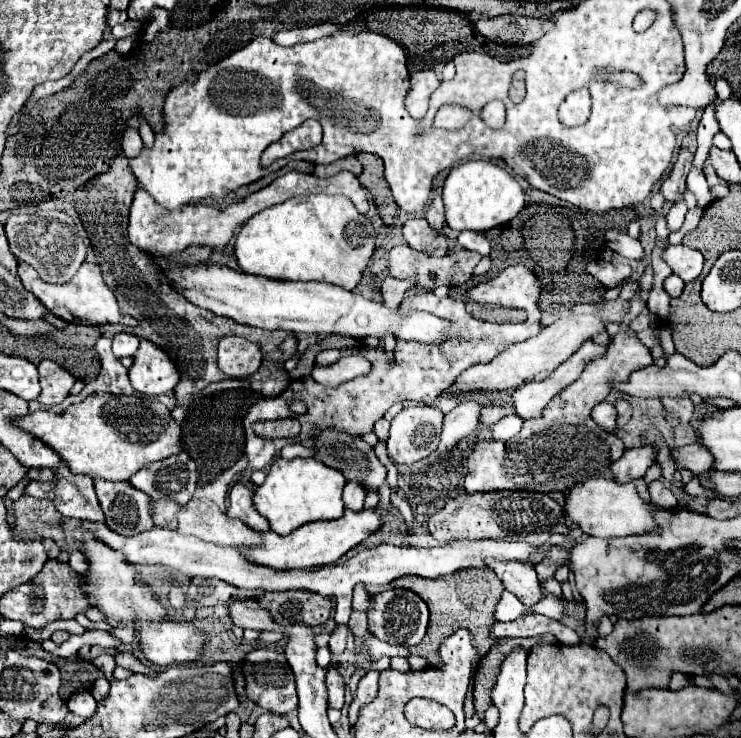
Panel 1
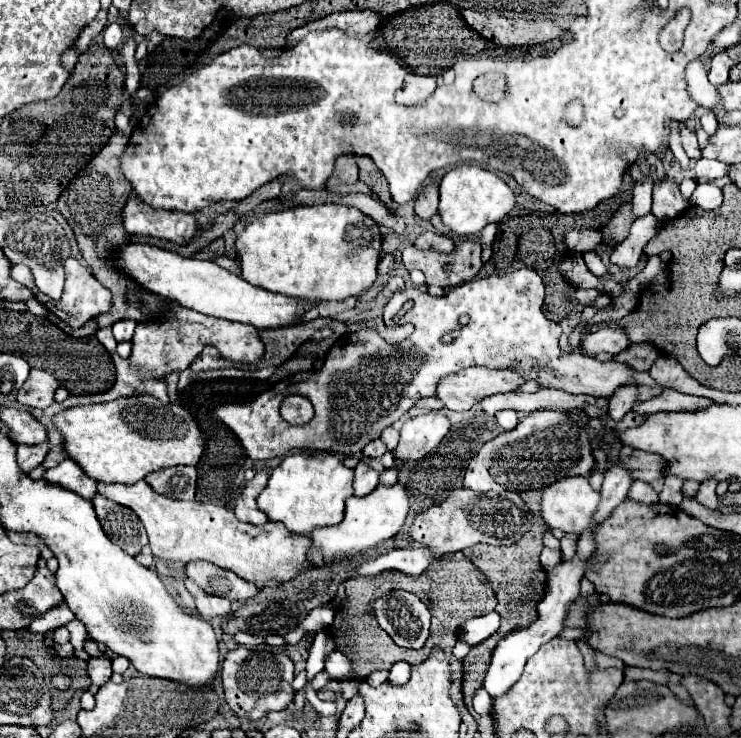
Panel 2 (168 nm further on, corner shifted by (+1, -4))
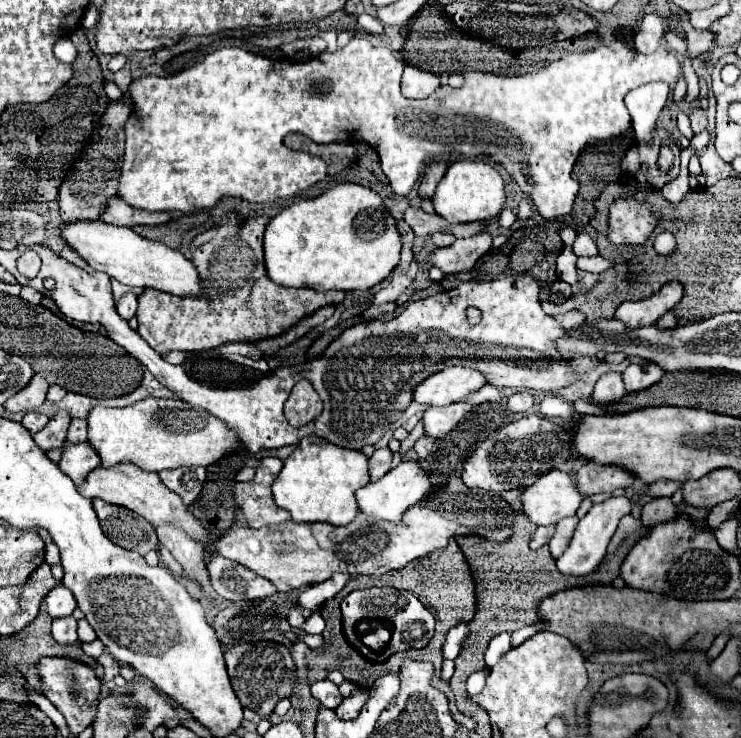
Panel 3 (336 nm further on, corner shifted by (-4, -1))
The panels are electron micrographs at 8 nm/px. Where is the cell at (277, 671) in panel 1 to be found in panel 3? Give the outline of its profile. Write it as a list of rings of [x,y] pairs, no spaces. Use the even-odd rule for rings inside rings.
[[[256,641],[256,643],[234,645],[226,651],[226,667],[240,703],[256,711],[260,717],[268,717],[274,711],[276,703],[282,697],[288,697],[294,689],[296,665],[290,655],[290,649],[282,643]]]

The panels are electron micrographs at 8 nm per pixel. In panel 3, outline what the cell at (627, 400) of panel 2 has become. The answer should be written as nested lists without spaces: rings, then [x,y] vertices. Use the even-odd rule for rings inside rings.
[[[630,363],[626,367],[626,371],[622,373],[622,379],[624,379],[624,385],[626,385],[626,393],[638,393],[642,389],[648,389],[650,385],[656,385],[658,379],[662,379],[664,371],[658,367],[658,365],[634,365]]]

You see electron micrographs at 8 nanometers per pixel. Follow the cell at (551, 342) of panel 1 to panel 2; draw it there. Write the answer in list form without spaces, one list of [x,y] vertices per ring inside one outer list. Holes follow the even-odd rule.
[[[471,366],[441,378],[435,394],[445,408],[465,412],[483,398],[503,392],[513,392],[521,384],[525,384],[525,380],[521,380],[521,376],[517,376],[517,372],[509,368],[491,370],[491,368]]]

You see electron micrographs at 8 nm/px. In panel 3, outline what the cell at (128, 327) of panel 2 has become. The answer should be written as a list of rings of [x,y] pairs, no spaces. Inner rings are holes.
[[[126,293],[118,303],[116,303],[116,311],[124,321],[130,321],[136,315],[136,295],[134,293]]]

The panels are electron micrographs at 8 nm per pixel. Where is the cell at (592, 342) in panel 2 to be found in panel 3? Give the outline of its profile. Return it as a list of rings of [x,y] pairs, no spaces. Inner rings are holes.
[[[670,283],[664,285],[660,293],[648,299],[636,303],[630,301],[622,303],[614,313],[614,319],[624,321],[626,327],[634,327],[634,329],[640,329],[642,325],[654,325],[656,319],[662,317],[666,311],[670,311],[680,299],[682,299],[682,285]]]

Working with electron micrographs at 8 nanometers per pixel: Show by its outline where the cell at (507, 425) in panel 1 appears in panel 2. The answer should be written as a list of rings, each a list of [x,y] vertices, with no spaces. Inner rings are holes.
[[[499,410],[495,414],[495,418],[503,430],[511,430],[517,424],[517,412],[515,410]]]

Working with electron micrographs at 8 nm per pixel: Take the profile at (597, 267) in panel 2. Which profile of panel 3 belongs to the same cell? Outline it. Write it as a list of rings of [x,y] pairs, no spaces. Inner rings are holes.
[[[586,233],[578,235],[572,247],[574,247],[574,251],[576,251],[578,257],[594,257],[594,255],[598,255],[596,243],[594,243],[594,241],[590,239],[590,235],[586,235]]]

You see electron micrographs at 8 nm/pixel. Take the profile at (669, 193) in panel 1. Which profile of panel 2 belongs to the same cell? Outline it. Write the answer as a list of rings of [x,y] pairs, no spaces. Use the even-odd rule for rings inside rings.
[[[683,126],[683,128],[681,128],[681,138],[683,138],[683,148],[685,148],[687,156],[689,156],[689,158],[699,158],[701,152],[699,152],[699,144],[697,144],[695,132],[691,132],[691,130],[687,130],[687,128]]]

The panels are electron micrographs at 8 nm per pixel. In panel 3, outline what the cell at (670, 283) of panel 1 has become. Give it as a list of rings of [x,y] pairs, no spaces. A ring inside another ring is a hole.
[[[564,247],[562,253],[558,255],[558,261],[556,261],[556,273],[558,273],[558,279],[574,285],[578,283],[578,269],[576,269],[576,253],[572,251],[572,247]]]

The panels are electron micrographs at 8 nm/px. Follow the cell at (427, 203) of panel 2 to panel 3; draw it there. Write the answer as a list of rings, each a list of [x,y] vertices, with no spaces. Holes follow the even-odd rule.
[[[436,163],[436,165],[430,165],[430,167],[428,167],[426,175],[422,177],[420,189],[418,189],[418,193],[420,193],[422,199],[432,199],[432,197],[434,197],[436,187],[438,187],[438,183],[442,181],[444,173],[446,173],[446,165],[444,165],[444,163]]]

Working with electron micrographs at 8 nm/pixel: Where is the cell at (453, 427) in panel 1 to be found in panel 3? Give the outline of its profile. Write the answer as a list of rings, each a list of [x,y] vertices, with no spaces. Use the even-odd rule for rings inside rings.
[[[606,373],[598,379],[598,385],[592,393],[592,399],[600,405],[608,405],[620,401],[624,397],[624,383],[620,373]]]

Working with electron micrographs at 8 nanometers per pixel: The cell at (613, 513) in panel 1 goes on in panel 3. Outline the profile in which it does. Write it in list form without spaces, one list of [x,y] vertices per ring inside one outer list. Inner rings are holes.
[[[554,469],[522,493],[522,509],[536,525],[556,525],[564,517],[574,517],[582,499],[572,475]]]

